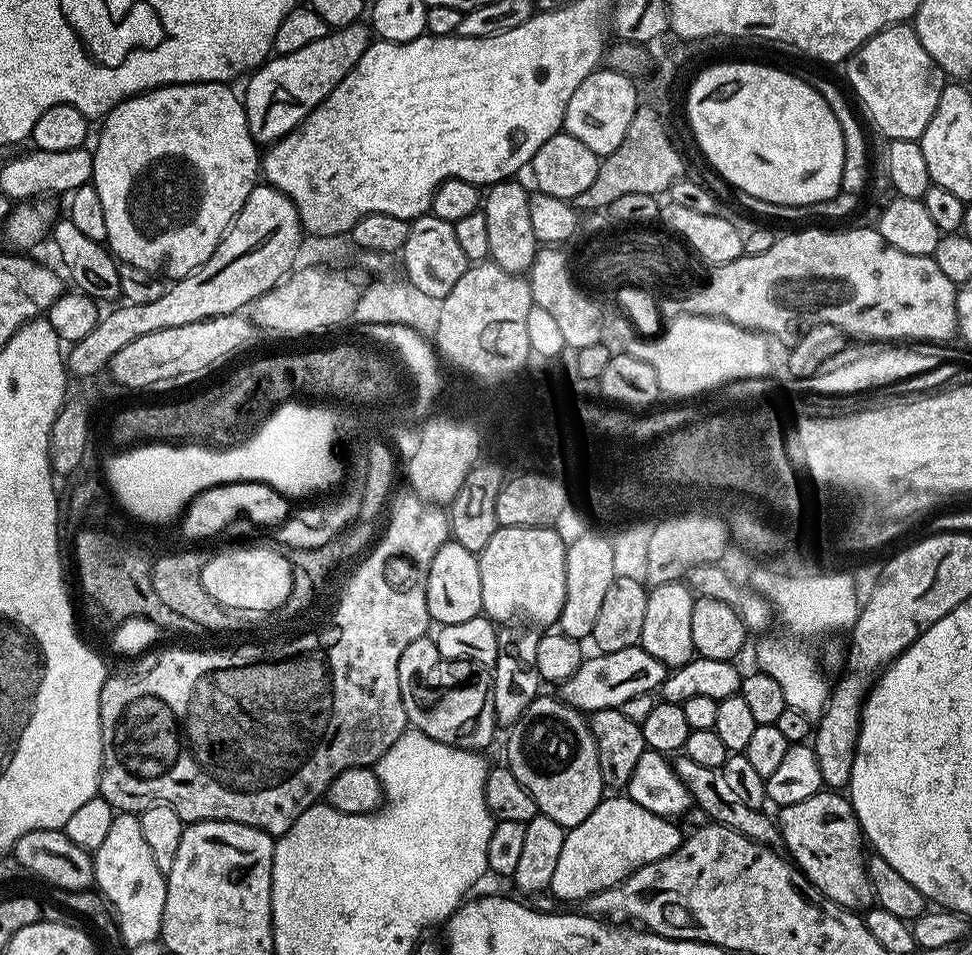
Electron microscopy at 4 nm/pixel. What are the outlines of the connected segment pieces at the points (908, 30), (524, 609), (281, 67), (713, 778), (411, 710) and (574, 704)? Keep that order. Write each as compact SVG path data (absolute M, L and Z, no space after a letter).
M907 23L889 24L878 34L866 41L857 52L852 53L846 61L848 67L847 87L856 91L855 99L860 99L859 107L864 107L863 115L872 119L872 124L884 135L885 141L889 140L919 140L920 136L930 126L930 118L934 118L938 102L942 98L942 90L946 83L944 71L926 54L926 46L918 38L915 27Z
M552 526L497 527L494 538L490 538L478 553L483 615L493 622L512 622L523 618L536 626L555 625L566 598L567 553L566 545Z
M357 22L330 30L318 38L318 42L302 46L302 50L294 50L285 56L273 55L247 77L248 85L242 91L244 113L257 145L274 144L290 134L336 89L338 82L354 70L358 58L362 58L370 43L369 29L362 25Z
M683 754L677 755L674 760L674 767L678 778L690 790L695 807L699 811L707 814L709 821L722 824L724 827L742 834L746 838L753 840L755 844L765 844L768 848L779 849L782 841L780 838L780 826L775 819L767 816L764 808L746 806L746 802L734 795L734 790L726 783L726 778L722 778L719 768L710 766L698 766L690 757Z
M435 639L415 640L410 646L406 646L406 650L402 650L402 658L398 662L398 686L406 718L415 731L455 748L473 750L484 750L495 738L498 725L496 712L492 709L492 672L485 665L469 660L447 660L442 658L442 654L438 654Z
M639 646L601 652L589 655L580 663L578 670L574 670L574 674L570 674L570 678L566 678L563 684L559 685L558 696L570 707L585 714L607 708L623 709L624 704L630 702L630 698L647 692L655 693L668 674L669 669L665 668L662 662L658 662L658 658L646 654L646 650Z

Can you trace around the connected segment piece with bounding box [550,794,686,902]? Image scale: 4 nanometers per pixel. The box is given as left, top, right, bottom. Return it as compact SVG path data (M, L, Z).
M627 794L605 795L600 804L590 810L590 818L582 818L578 826L565 831L562 855L558 857L558 867L552 879L551 895L557 901L583 902L610 886L618 886L644 864L658 862L678 850L686 836L680 833L676 824L679 823L650 814L650 810L638 806L638 802L631 800Z

